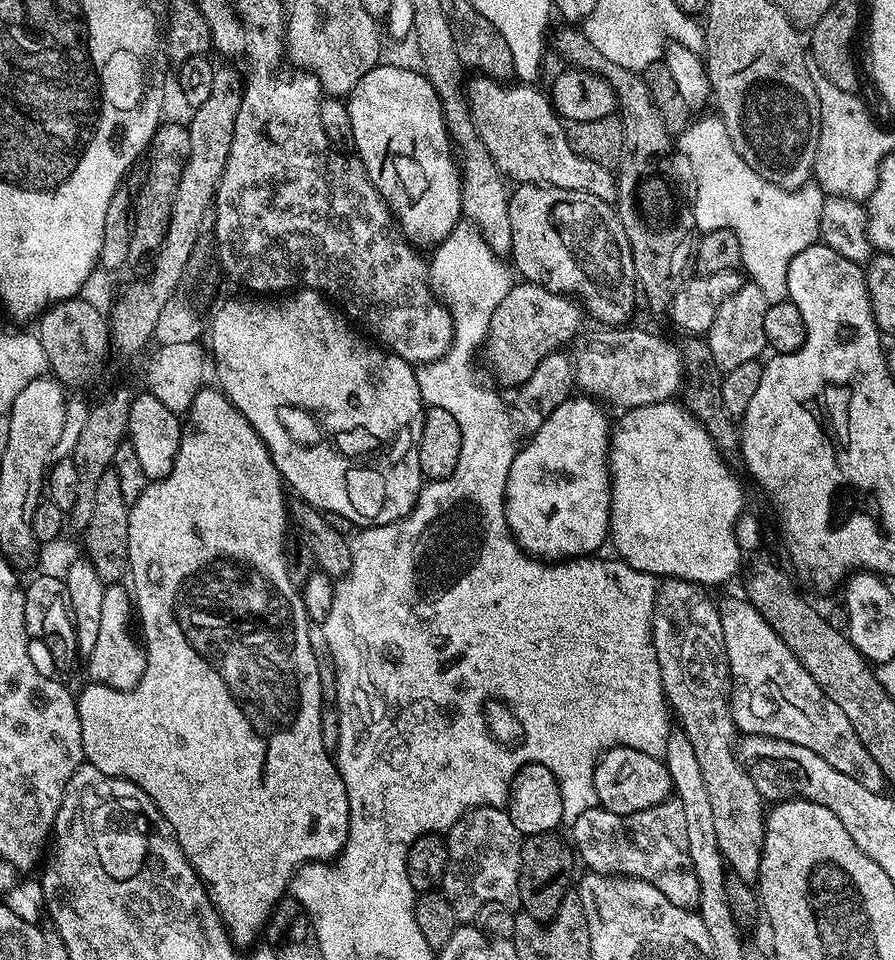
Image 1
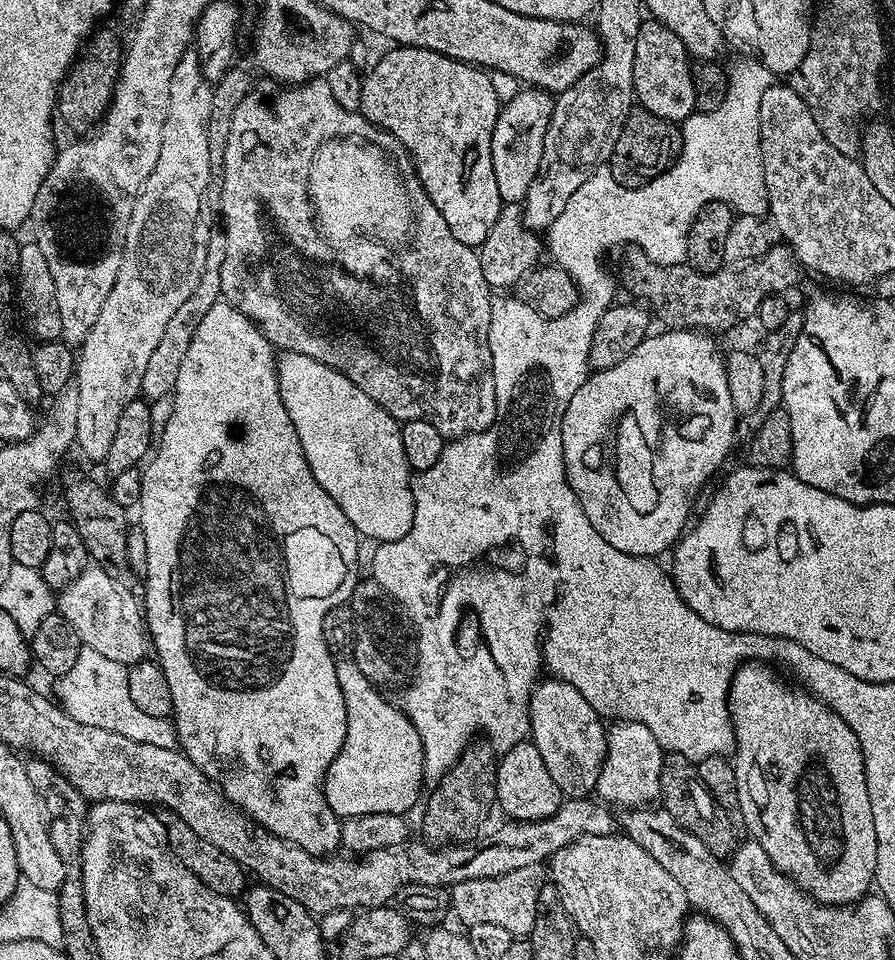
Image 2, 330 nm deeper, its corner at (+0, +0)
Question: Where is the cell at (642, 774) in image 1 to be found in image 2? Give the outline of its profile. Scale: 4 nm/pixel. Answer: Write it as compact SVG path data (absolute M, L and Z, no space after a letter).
M555 678L541 679L532 690L529 702L529 718L531 720L530 743L542 754L542 762L546 762L546 770L550 770L550 778L558 782L561 793L568 798L588 798L596 791L598 774L602 770L602 762L606 754L608 734L605 721L564 680Z

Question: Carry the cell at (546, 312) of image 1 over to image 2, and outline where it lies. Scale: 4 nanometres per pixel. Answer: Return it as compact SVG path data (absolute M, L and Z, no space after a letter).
M783 242L773 243L768 252L756 260L739 266L725 266L717 272L700 272L686 262L656 264L639 246L629 247L625 252L628 253L620 264L620 276L618 272L623 291L625 288L632 295L629 297L647 306L651 315L664 323L661 325L665 329L682 332L717 334L730 331L743 320L751 321L767 296L788 294L802 273L800 261Z

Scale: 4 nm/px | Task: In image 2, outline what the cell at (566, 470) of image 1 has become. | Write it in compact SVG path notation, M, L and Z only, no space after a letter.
M660 330L657 336L656 333L649 334L641 344L634 346L634 350L630 350L630 354L626 354L626 358L622 358L622 362L618 362L618 366L593 371L588 380L582 382L582 386L578 386L578 394L570 398L566 414L562 414L564 473L568 476L582 510L586 510L586 518L590 518L590 526L594 526L594 530L598 530L598 534L602 534L602 538L606 538L606 542L614 546L614 550L622 550L622 554L663 557L663 552L667 553L685 531L689 523L688 511L691 510L696 495L703 490L704 483L723 466L724 459L732 452L732 443L738 440L738 413L730 398L730 386L723 367L722 352L716 349L716 344L712 340L715 339L711 335L702 332Z

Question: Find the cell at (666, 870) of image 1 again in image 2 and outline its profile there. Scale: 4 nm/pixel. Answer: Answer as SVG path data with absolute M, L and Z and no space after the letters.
M617 720L607 729L608 741L595 795L603 803L620 810L652 806L660 800L660 779L666 755L658 738L640 722Z

